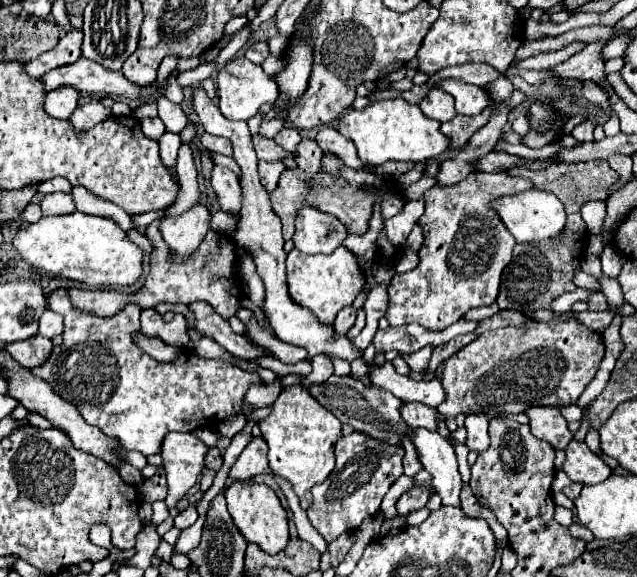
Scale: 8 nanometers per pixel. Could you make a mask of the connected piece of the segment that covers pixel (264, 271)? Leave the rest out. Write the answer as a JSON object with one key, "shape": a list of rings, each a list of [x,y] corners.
{"shape":[[[192,83],[192,99],[194,99],[194,107],[198,111],[198,123],[212,135],[222,135],[226,139],[232,141],[234,145],[234,153],[236,153],[236,163],[240,165],[240,171],[242,171],[242,177],[240,177],[240,185],[242,185],[242,211],[240,211],[240,223],[238,223],[238,229],[236,229],[236,243],[240,247],[246,247],[248,251],[252,251],[254,255],[254,263],[256,263],[256,269],[258,269],[258,275],[262,277],[264,281],[264,287],[266,287],[266,299],[264,299],[264,311],[270,319],[270,325],[274,327],[276,335],[290,343],[290,345],[298,345],[298,347],[304,347],[308,349],[308,353],[314,357],[318,353],[324,353],[324,355],[330,355],[330,357],[340,357],[340,359],[346,359],[346,361],[354,361],[354,359],[362,359],[364,361],[364,353],[352,343],[352,339],[348,335],[340,335],[336,339],[336,331],[334,331],[334,325],[324,325],[316,319],[316,315],[312,315],[312,311],[308,311],[308,307],[302,307],[298,305],[290,293],[288,293],[288,285],[286,285],[286,265],[284,265],[284,259],[286,259],[286,253],[284,253],[284,239],[282,239],[282,223],[280,223],[280,217],[272,211],[272,205],[270,205],[270,199],[268,199],[268,193],[266,189],[262,187],[260,183],[260,177],[258,177],[258,157],[256,157],[256,151],[254,151],[254,145],[252,145],[252,135],[248,131],[248,123],[244,121],[228,121],[218,105],[206,95],[206,91],[202,89],[200,83]]]}

